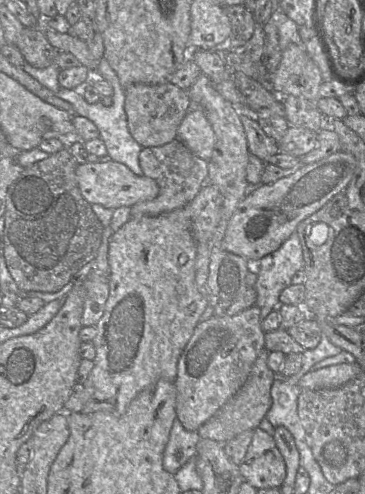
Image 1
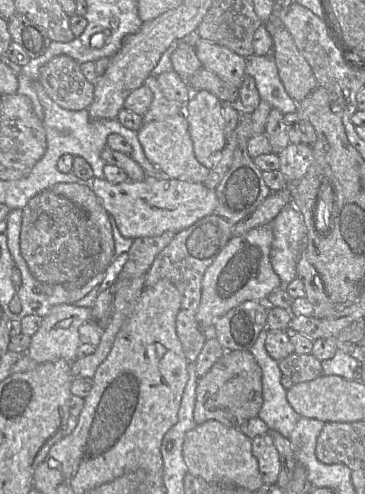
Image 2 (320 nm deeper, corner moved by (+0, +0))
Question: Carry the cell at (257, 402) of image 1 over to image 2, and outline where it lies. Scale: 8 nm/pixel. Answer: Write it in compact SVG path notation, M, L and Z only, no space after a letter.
M249 350L225 352L207 374L197 382L196 401L193 412L194 421L196 426L209 420L215 420L227 427L239 428L249 419L258 416L262 404L262 371L252 353Z

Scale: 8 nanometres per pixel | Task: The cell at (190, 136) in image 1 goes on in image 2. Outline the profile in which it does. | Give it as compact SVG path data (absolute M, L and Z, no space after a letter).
M206 90L193 92L185 105L185 116L195 157L212 170L220 161L227 143L223 103Z

